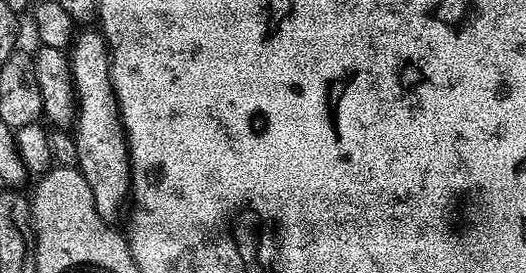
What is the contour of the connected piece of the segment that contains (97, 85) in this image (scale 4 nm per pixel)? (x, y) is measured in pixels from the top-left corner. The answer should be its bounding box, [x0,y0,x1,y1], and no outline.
[68,27,131,219]

